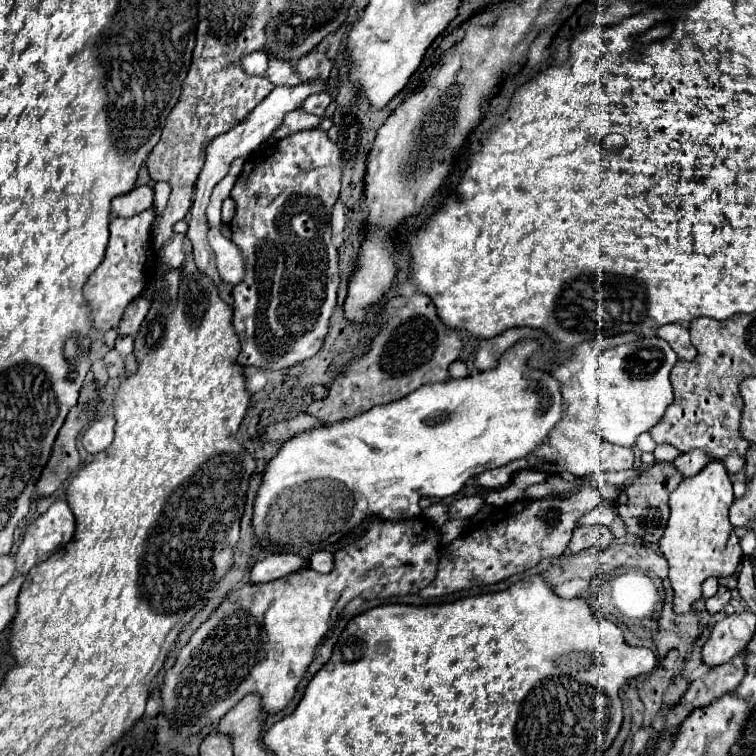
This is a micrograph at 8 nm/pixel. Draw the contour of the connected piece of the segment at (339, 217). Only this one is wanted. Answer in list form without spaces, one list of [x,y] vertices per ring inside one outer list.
[[[338,199],[336,205],[334,205],[334,211],[332,211],[332,231],[334,231],[334,233],[340,233],[340,231],[344,229],[344,221],[346,221],[344,205],[342,205],[340,199]]]

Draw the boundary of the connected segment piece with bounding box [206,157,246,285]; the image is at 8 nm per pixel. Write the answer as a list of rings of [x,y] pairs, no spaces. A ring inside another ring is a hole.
[[[238,157],[236,161],[232,161],[228,175],[214,187],[212,197],[210,197],[210,205],[206,209],[208,215],[208,223],[210,223],[210,231],[208,231],[208,243],[216,253],[216,265],[220,271],[222,281],[230,283],[230,285],[238,285],[244,279],[244,271],[246,271],[246,261],[242,251],[220,233],[220,207],[222,201],[230,195],[230,189],[234,187],[234,181],[238,179],[240,171],[242,171],[244,159]]]

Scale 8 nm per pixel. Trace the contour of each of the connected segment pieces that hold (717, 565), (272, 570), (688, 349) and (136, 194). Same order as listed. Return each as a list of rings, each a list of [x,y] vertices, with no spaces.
[[[710,461],[696,477],[684,479],[676,491],[670,495],[670,519],[666,525],[666,531],[660,539],[660,553],[668,559],[670,563],[670,583],[674,589],[674,609],[676,613],[686,613],[700,597],[702,597],[702,581],[708,577],[728,577],[736,571],[740,559],[742,559],[742,549],[738,535],[728,519],[730,505],[734,503],[734,493],[732,493],[732,481],[728,477],[726,467],[720,461]]]
[[[298,553],[266,555],[254,565],[254,569],[250,573],[250,581],[252,583],[266,583],[266,581],[286,577],[286,575],[306,569],[306,567],[308,567],[308,563],[304,563],[304,559],[300,559]]]
[[[668,323],[668,325],[658,329],[658,337],[666,339],[680,359],[686,359],[686,361],[694,361],[696,359],[698,351],[690,343],[690,335],[688,335],[688,329],[684,325],[680,325],[680,323]]]
[[[148,185],[134,187],[132,191],[112,199],[112,213],[116,217],[140,215],[140,213],[144,213],[152,205],[152,195],[154,195],[154,191]]]

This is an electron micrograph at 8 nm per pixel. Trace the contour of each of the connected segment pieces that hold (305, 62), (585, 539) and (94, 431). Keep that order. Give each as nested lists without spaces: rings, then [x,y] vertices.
[[[318,45],[310,53],[300,57],[296,69],[300,71],[300,75],[304,75],[304,81],[310,81],[316,77],[326,79],[330,75],[330,69],[332,69],[332,59],[324,51],[324,47]]]
[[[580,525],[580,527],[576,527],[568,549],[572,553],[580,553],[580,551],[584,551],[588,547],[600,545],[600,535],[602,533],[606,533],[606,545],[610,545],[614,541],[614,535],[612,535],[612,531],[608,527],[604,527],[604,525]]]
[[[102,417],[100,421],[96,421],[82,437],[82,447],[96,455],[100,451],[104,451],[114,439],[114,419],[112,417]]]

